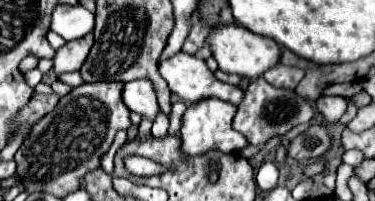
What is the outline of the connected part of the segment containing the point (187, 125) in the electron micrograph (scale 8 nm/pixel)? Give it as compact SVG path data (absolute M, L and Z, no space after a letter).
M216 97L202 99L194 105L188 105L188 109L182 117L182 129L180 129L182 151L190 157L206 153L210 149L220 149L222 153L238 153L244 145L248 145L248 141L246 141L246 137L242 137L242 133L232 129L234 113L236 113L234 105L230 105L226 101L218 101Z

